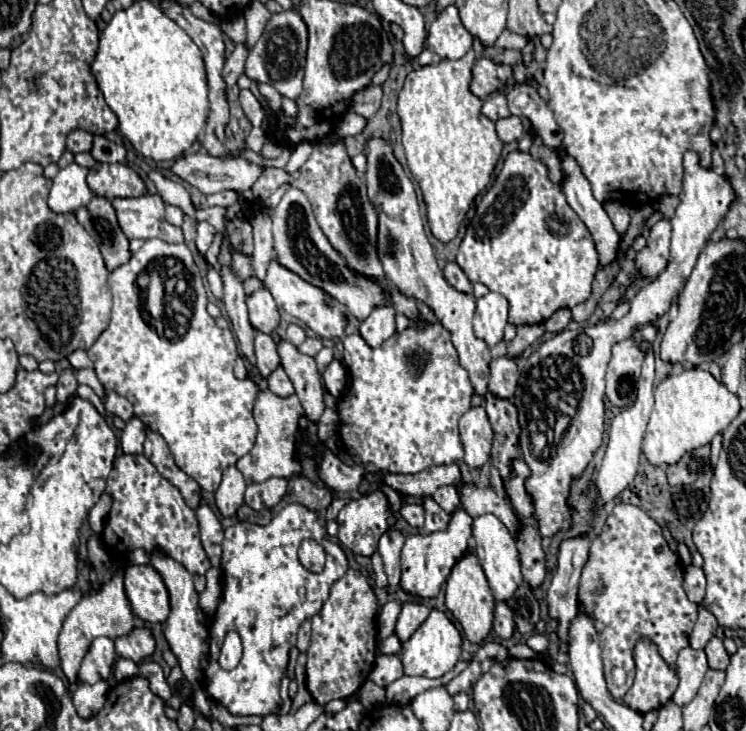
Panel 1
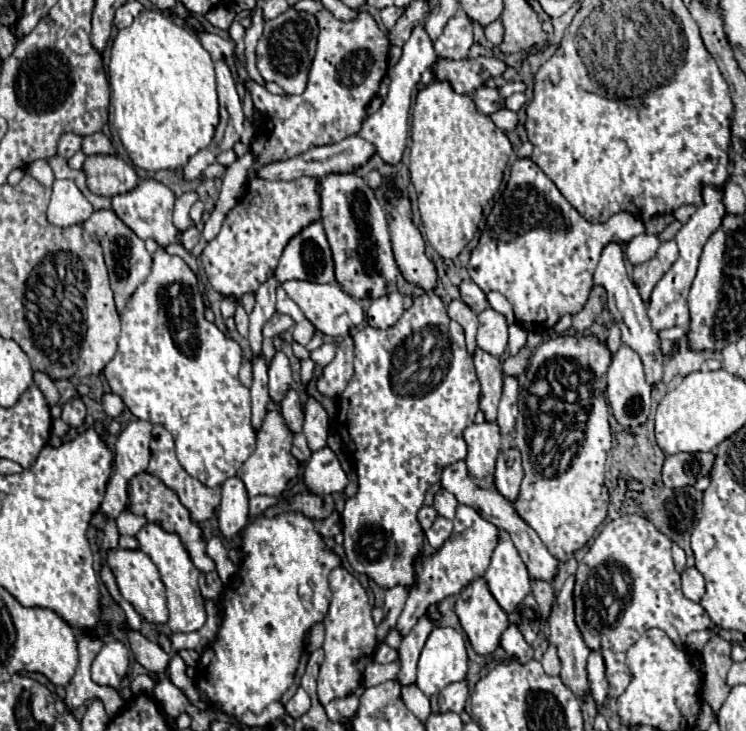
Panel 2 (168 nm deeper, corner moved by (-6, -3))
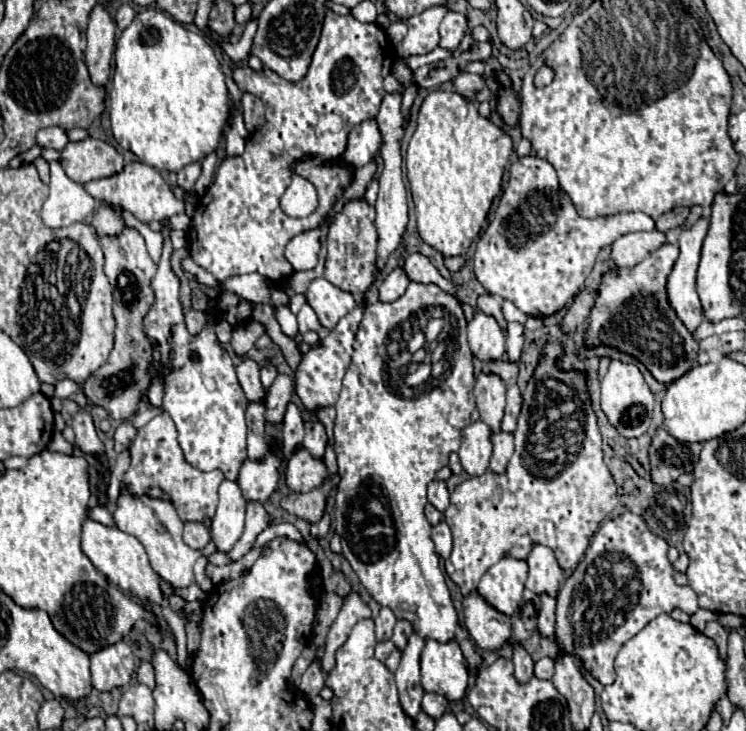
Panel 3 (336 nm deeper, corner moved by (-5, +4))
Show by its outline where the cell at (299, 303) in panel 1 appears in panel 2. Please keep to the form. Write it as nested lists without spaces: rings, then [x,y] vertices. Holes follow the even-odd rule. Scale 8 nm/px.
[[[290,280],[282,284],[288,296],[302,308],[306,318],[316,326],[326,336],[344,336],[350,332],[354,326],[362,324],[364,312],[362,306],[348,294],[342,292],[342,288],[332,282],[332,284],[316,284],[316,282],[306,282],[306,280]]]

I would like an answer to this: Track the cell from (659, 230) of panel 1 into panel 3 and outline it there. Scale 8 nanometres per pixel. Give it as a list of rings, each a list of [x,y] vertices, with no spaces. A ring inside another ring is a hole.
[[[665,243],[647,255],[639,265],[619,269],[619,273],[607,273],[599,287],[597,303],[591,309],[591,323],[587,327],[587,345],[607,343],[637,357],[661,383],[679,379],[697,359],[697,341],[677,319],[665,291],[665,281],[677,255],[679,245]]]

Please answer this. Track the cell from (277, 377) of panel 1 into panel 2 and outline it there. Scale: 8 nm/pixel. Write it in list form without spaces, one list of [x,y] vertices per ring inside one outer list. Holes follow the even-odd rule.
[[[288,390],[288,394],[284,396],[282,404],[280,404],[280,414],[286,422],[286,426],[290,428],[292,434],[302,432],[302,424],[304,424],[304,410],[300,406],[300,398],[294,390]]]

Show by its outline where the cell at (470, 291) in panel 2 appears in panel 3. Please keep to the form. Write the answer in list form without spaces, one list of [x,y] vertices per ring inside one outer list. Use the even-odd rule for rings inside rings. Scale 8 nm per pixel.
[[[485,293],[485,295],[479,295],[479,299],[477,299],[477,309],[481,309],[483,313],[487,313],[487,315],[493,315],[497,321],[499,321],[499,325],[505,329],[505,319],[503,319],[503,315],[501,315],[501,297],[497,297],[497,295],[489,295],[489,293]]]

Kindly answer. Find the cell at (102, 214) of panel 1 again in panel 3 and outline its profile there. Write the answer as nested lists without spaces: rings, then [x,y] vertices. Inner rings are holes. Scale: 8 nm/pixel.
[[[125,227],[117,235],[99,237],[99,243],[105,253],[105,275],[113,287],[113,315],[117,321],[115,329],[115,347],[109,355],[109,361],[99,367],[85,383],[83,391],[85,395],[99,407],[103,407],[113,419],[125,421],[131,415],[135,415],[143,395],[149,389],[149,367],[153,367],[151,373],[157,373],[159,365],[151,357],[151,343],[141,327],[143,315],[153,305],[153,291],[149,287],[157,265],[147,253],[145,239],[135,227]]]

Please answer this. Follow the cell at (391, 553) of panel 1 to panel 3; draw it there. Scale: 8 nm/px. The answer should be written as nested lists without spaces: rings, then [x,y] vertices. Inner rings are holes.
[[[381,607],[379,615],[375,617],[375,635],[377,635],[377,641],[389,639],[391,633],[393,633],[393,625],[395,623],[397,623],[395,613],[389,607]]]

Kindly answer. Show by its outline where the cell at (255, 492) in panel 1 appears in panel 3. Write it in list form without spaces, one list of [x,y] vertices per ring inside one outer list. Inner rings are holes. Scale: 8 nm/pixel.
[[[249,501],[247,503],[247,519],[245,519],[245,531],[241,535],[241,539],[237,541],[237,545],[233,545],[233,549],[227,553],[227,557],[231,561],[241,559],[251,547],[255,537],[269,525],[269,515],[265,513],[263,505],[259,501]]]

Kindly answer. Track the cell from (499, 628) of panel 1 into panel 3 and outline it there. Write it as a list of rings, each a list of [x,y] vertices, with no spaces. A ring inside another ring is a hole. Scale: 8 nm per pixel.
[[[513,637],[507,641],[513,647],[513,665],[515,665],[515,675],[521,683],[527,683],[533,677],[533,659],[525,651],[523,645],[519,645]]]

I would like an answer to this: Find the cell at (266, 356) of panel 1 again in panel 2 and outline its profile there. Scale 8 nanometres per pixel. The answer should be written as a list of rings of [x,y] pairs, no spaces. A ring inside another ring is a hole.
[[[276,352],[270,368],[268,368],[268,376],[270,376],[270,398],[280,404],[282,398],[286,396],[290,382],[292,382],[292,372],[290,372],[290,364],[288,358],[282,352]]]

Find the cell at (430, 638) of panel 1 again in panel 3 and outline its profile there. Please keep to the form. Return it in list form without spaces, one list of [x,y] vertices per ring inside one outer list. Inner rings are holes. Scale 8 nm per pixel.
[[[425,641],[421,653],[421,685],[425,691],[443,693],[449,701],[457,701],[467,689],[467,665],[457,641],[439,643]]]

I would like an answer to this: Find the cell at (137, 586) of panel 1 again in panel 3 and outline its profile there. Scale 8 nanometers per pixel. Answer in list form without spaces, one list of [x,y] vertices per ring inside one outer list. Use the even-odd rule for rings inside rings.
[[[85,519],[83,523],[83,551],[91,559],[91,563],[117,587],[123,591],[131,591],[141,601],[155,603],[159,607],[167,605],[167,599],[159,585],[159,575],[153,573],[153,567],[149,565],[149,557],[145,553],[145,547],[141,541],[137,541],[133,535],[127,535],[119,531],[117,527],[105,527],[93,519]]]

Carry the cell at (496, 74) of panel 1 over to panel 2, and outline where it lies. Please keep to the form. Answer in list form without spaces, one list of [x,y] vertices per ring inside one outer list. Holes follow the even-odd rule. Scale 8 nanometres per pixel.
[[[478,56],[474,60],[440,58],[432,68],[436,80],[450,82],[458,94],[472,94],[474,88],[486,84],[488,78],[498,78],[504,70],[506,64],[494,56]]]

